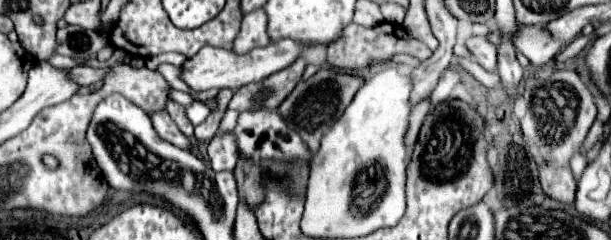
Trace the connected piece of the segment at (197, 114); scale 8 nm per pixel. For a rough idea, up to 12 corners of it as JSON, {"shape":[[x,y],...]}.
{"shape":[[204,103],[186,107],[186,115],[194,125],[208,117],[210,109]]}

